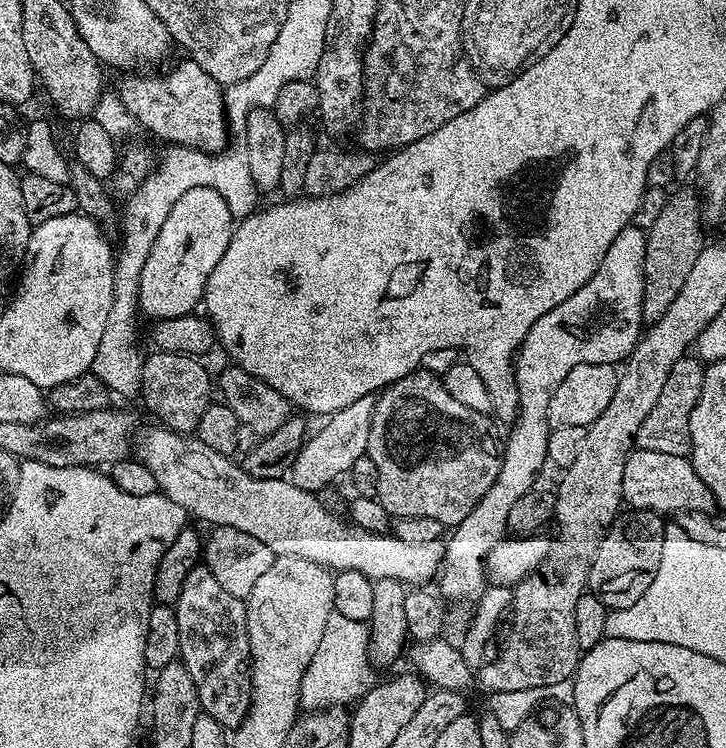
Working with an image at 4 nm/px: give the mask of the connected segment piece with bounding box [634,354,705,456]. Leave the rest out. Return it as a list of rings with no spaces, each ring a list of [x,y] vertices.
[[[686,354],[681,360],[674,362],[674,366],[670,366],[670,374],[666,374],[666,382],[662,386],[662,394],[658,394],[658,402],[654,402],[654,410],[650,410],[650,414],[646,414],[646,422],[638,426],[634,441],[636,448],[679,456],[688,456],[691,453],[690,410],[694,410],[698,394],[702,394],[704,370],[705,365],[692,354]]]

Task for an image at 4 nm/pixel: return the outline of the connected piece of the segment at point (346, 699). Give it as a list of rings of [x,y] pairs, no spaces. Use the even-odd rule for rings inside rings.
[[[333,611],[330,618],[326,618],[322,642],[318,642],[318,650],[314,650],[314,658],[310,658],[306,674],[302,674],[301,709],[348,706],[370,691],[373,684],[377,683],[378,672],[368,656],[369,643],[370,628],[367,623],[354,622],[353,619]]]

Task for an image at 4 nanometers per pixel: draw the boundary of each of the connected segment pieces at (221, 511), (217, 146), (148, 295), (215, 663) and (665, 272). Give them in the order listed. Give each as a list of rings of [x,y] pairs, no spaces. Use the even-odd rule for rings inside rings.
[[[155,426],[139,433],[134,440],[135,459],[150,466],[154,478],[158,478],[158,486],[163,495],[170,497],[178,506],[188,511],[189,517],[205,520],[208,526],[217,528],[237,528],[246,534],[258,538],[258,542],[266,542],[276,557],[290,556],[293,560],[309,560],[321,564],[323,568],[341,572],[342,570],[358,570],[366,574],[372,581],[382,578],[403,580],[405,585],[420,586],[439,573],[444,563],[444,544],[440,540],[422,542],[404,542],[396,534],[367,532],[359,525],[347,519],[339,520],[319,499],[317,493],[307,492],[292,484],[288,478],[271,480],[270,478],[254,478],[244,471],[235,459],[218,454],[218,450],[210,450],[206,442],[202,442],[195,434],[176,432],[172,428]]]
[[[184,58],[177,68],[157,76],[124,76],[118,84],[122,102],[141,129],[153,132],[165,145],[181,144],[203,152],[219,152],[230,140],[228,114],[224,106],[225,85],[218,83],[202,66]]]
[[[196,186],[187,190],[186,194],[170,207],[170,214],[166,216],[150,249],[150,256],[142,267],[139,311],[143,315],[161,320],[195,313],[198,305],[203,301],[206,282],[214,272],[214,266],[218,266],[218,258],[222,258],[230,242],[233,227],[234,217],[230,206],[226,206],[226,198],[222,198],[218,190],[210,186]]]
[[[201,562],[186,574],[182,594],[175,605],[180,631],[179,659],[190,670],[198,690],[203,715],[214,718],[226,730],[239,728],[252,701],[252,655],[246,622],[247,603],[229,594]]]
[[[695,189],[672,192],[655,218],[645,231],[646,255],[643,262],[642,314],[645,323],[662,318],[670,308],[670,303],[678,296],[681,286],[686,282],[691,267],[697,261],[704,245],[702,238],[702,202]]]

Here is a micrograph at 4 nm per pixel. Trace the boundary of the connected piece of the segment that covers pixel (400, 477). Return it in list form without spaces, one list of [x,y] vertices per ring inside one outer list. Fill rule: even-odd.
[[[417,370],[406,374],[406,378],[398,378],[375,397],[366,455],[378,470],[375,499],[392,518],[434,518],[445,526],[455,526],[470,514],[480,496],[495,482],[502,444],[499,439],[496,441],[492,433],[493,421],[485,413],[462,406],[462,402],[457,402],[450,390],[446,390],[437,373],[435,376],[424,371]]]

